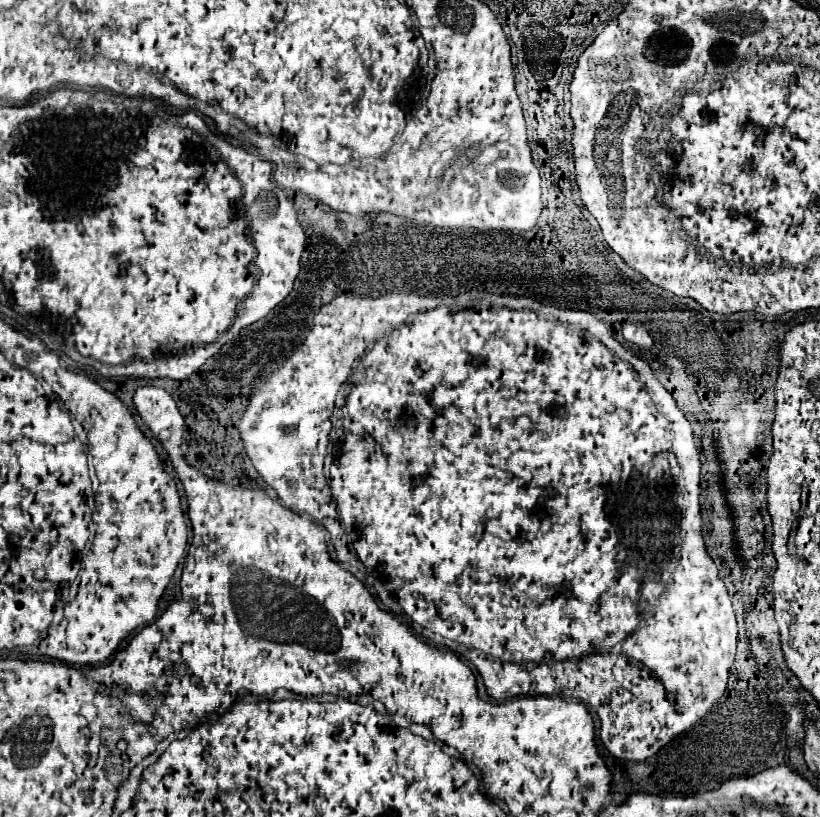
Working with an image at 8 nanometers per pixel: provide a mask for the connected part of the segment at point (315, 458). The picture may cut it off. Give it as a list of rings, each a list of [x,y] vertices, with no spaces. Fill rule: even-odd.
[[[466,290],[466,292],[462,292],[462,294],[458,294],[458,296],[454,296],[454,298],[450,298],[450,300],[444,300],[444,298],[442,298],[442,308],[438,308],[438,298],[430,298],[430,296],[418,296],[418,294],[407,294],[407,295],[406,295],[406,294],[384,294],[384,296],[380,296],[380,298],[352,298],[352,296],[336,296],[336,298],[334,298],[334,300],[332,300],[332,302],[328,302],[328,304],[324,304],[324,306],[322,306],[322,308],[320,308],[320,310],[318,310],[318,314],[316,314],[316,316],[314,316],[314,322],[312,322],[312,328],[310,328],[310,334],[308,334],[308,336],[306,336],[306,340],[304,340],[304,342],[302,342],[302,346],[298,346],[298,348],[296,348],[296,352],[294,352],[294,354],[292,354],[292,356],[290,356],[290,358],[288,358],[288,360],[286,360],[286,362],[284,362],[284,364],[282,364],[282,366],[280,366],[280,368],[276,368],[276,372],[272,372],[272,376],[270,376],[270,378],[268,378],[268,382],[266,382],[266,384],[264,384],[264,386],[262,386],[262,388],[260,388],[260,390],[258,390],[258,392],[256,392],[256,394],[254,394],[254,396],[252,396],[252,398],[250,398],[250,402],[248,402],[248,406],[246,406],[246,410],[244,410],[244,414],[242,414],[242,416],[240,416],[240,420],[238,420],[238,432],[240,432],[240,436],[242,436],[242,442],[244,442],[244,448],[246,448],[246,454],[248,454],[248,456],[250,456],[250,458],[249,458],[249,460],[250,460],[250,468],[253,468],[253,471],[248,471],[248,470],[244,470],[244,486],[242,486],[242,487],[247,487],[247,488],[258,488],[258,489],[262,489],[262,490],[265,490],[265,491],[266,491],[266,493],[267,493],[267,494],[268,494],[268,496],[270,496],[270,497],[271,497],[271,498],[274,498],[274,500],[278,500],[278,498],[280,498],[280,500],[282,500],[282,503],[281,503],[281,502],[280,502],[280,504],[282,504],[282,505],[283,505],[283,504],[284,504],[284,506],[288,506],[288,508],[292,508],[292,510],[296,510],[296,512],[298,512],[298,514],[302,514],[302,515],[303,515],[303,516],[305,516],[305,515],[307,515],[307,516],[306,516],[306,517],[309,517],[309,518],[310,518],[310,519],[311,519],[311,520],[312,520],[312,521],[313,521],[313,522],[316,522],[316,524],[318,524],[318,526],[320,526],[320,528],[322,528],[322,530],[324,530],[324,534],[326,534],[326,541],[327,541],[327,542],[328,542],[328,548],[329,548],[329,553],[330,553],[330,557],[331,557],[331,559],[333,559],[333,560],[335,560],[335,561],[336,561],[336,553],[337,553],[337,551],[338,551],[338,562],[340,562],[340,564],[352,564],[352,562],[354,562],[354,560],[356,560],[356,556],[358,556],[358,560],[360,560],[360,562],[362,562],[362,564],[364,564],[364,566],[366,566],[366,570],[368,570],[368,572],[370,572],[370,574],[372,574],[372,576],[376,576],[376,578],[378,578],[378,580],[380,580],[380,582],[382,582],[382,584],[384,584],[384,588],[386,588],[386,590],[388,590],[388,592],[390,592],[390,594],[392,594],[392,596],[394,596],[394,598],[396,598],[396,602],[398,602],[398,604],[400,604],[400,606],[402,606],[402,610],[404,610],[404,612],[406,612],[406,614],[408,614],[408,616],[410,616],[410,618],[412,618],[412,622],[416,622],[416,624],[420,624],[420,626],[422,626],[422,628],[426,628],[426,630],[430,630],[430,632],[434,632],[434,634],[440,634],[440,636],[444,636],[444,638],[448,638],[448,640],[454,640],[454,642],[458,642],[458,644],[464,644],[464,646],[466,646],[466,648],[478,648],[478,650],[482,650],[482,652],[486,652],[486,654],[490,654],[490,656],[498,656],[498,658],[502,658],[502,660],[508,660],[508,662],[500,662],[500,660],[496,660],[496,662],[492,662],[492,668],[496,668],[496,672],[492,672],[492,680],[496,680],[496,684],[500,684],[500,672],[504,672],[504,676],[512,676],[512,680],[520,680],[520,684],[524,684],[524,688],[528,688],[528,680],[532,680],[532,688],[536,688],[536,694],[544,694],[544,696],[552,696],[552,694],[558,694],[558,696],[564,696],[564,698],[570,698],[570,696],[572,696],[572,698],[576,698],[576,700],[580,700],[580,702],[584,702],[584,704],[588,704],[588,706],[590,706],[590,708],[592,708],[592,710],[594,710],[594,712],[596,712],[596,714],[598,714],[598,718],[600,718],[600,726],[602,726],[602,728],[600,728],[600,740],[602,740],[602,744],[604,744],[604,748],[606,748],[606,750],[608,750],[608,752],[610,752],[610,754],[612,754],[612,756],[616,756],[616,758],[622,758],[622,760],[646,760],[646,758],[650,758],[650,756],[654,756],[654,754],[656,754],[656,752],[658,752],[658,750],[660,750],[660,748],[662,748],[662,746],[664,746],[664,744],[668,744],[668,742],[670,742],[670,740],[672,740],[672,738],[674,738],[674,736],[678,736],[678,734],[680,734],[680,732],[686,732],[686,730],[688,730],[688,728],[690,728],[690,726],[692,726],[692,724],[696,724],[696,722],[698,722],[698,720],[700,720],[700,718],[702,718],[702,716],[704,716],[704,714],[706,714],[706,712],[708,712],[708,710],[710,710],[710,708],[712,708],[712,706],[714,706],[714,704],[716,704],[716,702],[718,702],[718,700],[720,700],[720,696],[722,696],[722,694],[724,694],[724,690],[726,690],[726,682],[728,682],[728,670],[730,670],[730,666],[732,666],[732,662],[734,662],[734,654],[736,654],[736,632],[738,632],[738,628],[736,628],[736,616],[734,616],[734,608],[732,608],[732,600],[730,600],[730,596],[728,596],[728,590],[726,590],[726,586],[724,586],[724,582],[722,582],[722,580],[720,580],[720,576],[718,576],[718,566],[716,566],[716,564],[714,564],[714,560],[712,560],[712,558],[710,558],[710,556],[708,556],[708,552],[706,552],[706,544],[704,544],[704,538],[702,538],[702,516],[700,516],[700,458],[698,458],[698,448],[696,448],[696,444],[694,444],[694,446],[692,446],[692,460],[682,460],[682,462],[680,462],[680,460],[678,460],[678,458],[676,458],[676,456],[672,456],[672,430],[670,430],[670,428],[668,428],[668,420],[664,420],[664,416],[660,416],[660,412],[656,412],[656,404],[652,404],[652,396],[650,396],[650,392],[648,392],[648,388],[646,388],[646,380],[656,380],[656,376],[654,376],[654,374],[652,374],[652,370],[650,370],[650,366],[648,366],[648,364],[646,364],[646,362],[644,362],[644,360],[642,360],[642,358],[638,358],[638,354],[634,354],[634,352],[632,352],[632,350],[628,350],[628,348],[626,348],[626,350],[624,350],[624,346],[620,346],[620,344],[618,344],[618,342],[614,342],[614,340],[610,340],[610,336],[602,336],[602,322],[600,322],[600,320],[598,320],[598,318],[596,318],[596,316],[592,316],[592,314],[588,314],[588,312],[586,312],[586,311],[585,311],[585,310],[578,310],[578,309],[577,309],[577,310],[572,310],[572,309],[573,309],[573,308],[570,308],[570,309],[569,309],[569,308],[558,308],[558,306],[554,306],[554,304],[553,304],[553,306],[552,306],[552,304],[548,304],[548,305],[545,305],[545,304],[542,304],[542,303],[540,303],[540,302],[539,302],[539,301],[538,301],[538,300],[534,300],[534,298],[528,298],[528,296],[512,296],[512,294],[500,294],[500,295],[497,295],[497,294],[490,294],[490,293],[489,293],[489,292],[486,292],[486,291],[484,291],[484,292],[478,292],[478,290]],[[347,381],[348,381],[348,386],[350,386],[350,392],[348,392],[348,396],[346,396],[346,400],[344,400],[344,402],[342,402],[342,406],[340,406],[340,416],[338,416],[338,418],[337,418],[337,417],[336,417],[336,413],[337,413],[337,412],[339,412],[339,411],[338,411],[338,409],[337,409],[337,407],[336,407],[336,402],[334,402],[334,400],[336,400],[336,394],[338,394],[338,390],[340,390],[340,386],[342,386],[342,384],[345,384],[345,383],[346,383],[346,382],[347,382]],[[342,527],[344,527],[344,530],[346,530],[346,532],[348,532],[348,540],[350,540],[350,542],[352,542],[352,546],[354,546],[354,552],[356,552],[356,556],[352,556],[352,552],[350,552],[350,550],[353,550],[353,548],[352,548],[352,547],[351,547],[351,545],[350,545],[350,544],[349,544],[349,545],[348,545],[348,542],[349,542],[349,541],[348,541],[348,540],[347,540],[347,538],[346,538],[346,536],[344,536],[344,530],[342,530]],[[654,600],[656,600],[656,612],[654,612],[654,616],[650,616],[650,618],[648,618],[648,620],[644,620],[644,628],[642,628],[642,624],[640,624],[640,620],[642,620],[642,608],[644,608],[644,606],[648,606],[648,604],[652,604],[652,602],[654,602]],[[612,646],[616,646],[616,654],[614,654],[614,652],[608,652],[608,654],[592,654],[592,652],[604,652],[604,650],[610,650],[610,648],[612,648]],[[578,656],[584,656],[584,658],[580,658],[580,660],[572,660],[572,662],[558,662],[558,664],[510,664],[510,662],[540,662],[540,660],[546,660],[546,658],[552,658],[552,660],[570,660],[570,658],[578,658]]]

